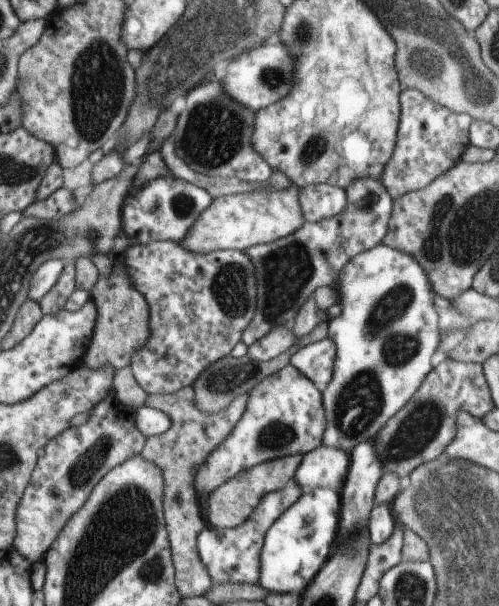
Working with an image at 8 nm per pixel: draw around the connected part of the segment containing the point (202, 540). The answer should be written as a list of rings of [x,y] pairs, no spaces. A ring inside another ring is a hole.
[[[289,480],[284,487],[267,494],[252,510],[251,516],[240,525],[232,529],[220,530],[208,525],[201,528],[196,538],[196,546],[199,550],[200,561],[204,563],[211,581],[215,584],[231,583],[234,585],[257,583],[260,573],[259,553],[262,549],[263,537],[269,526],[299,498],[301,493],[301,486]]]

